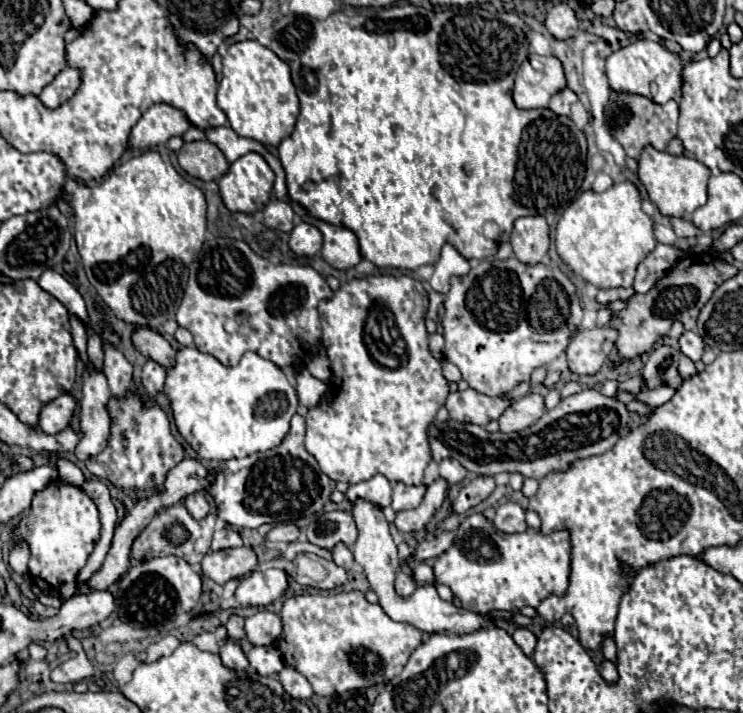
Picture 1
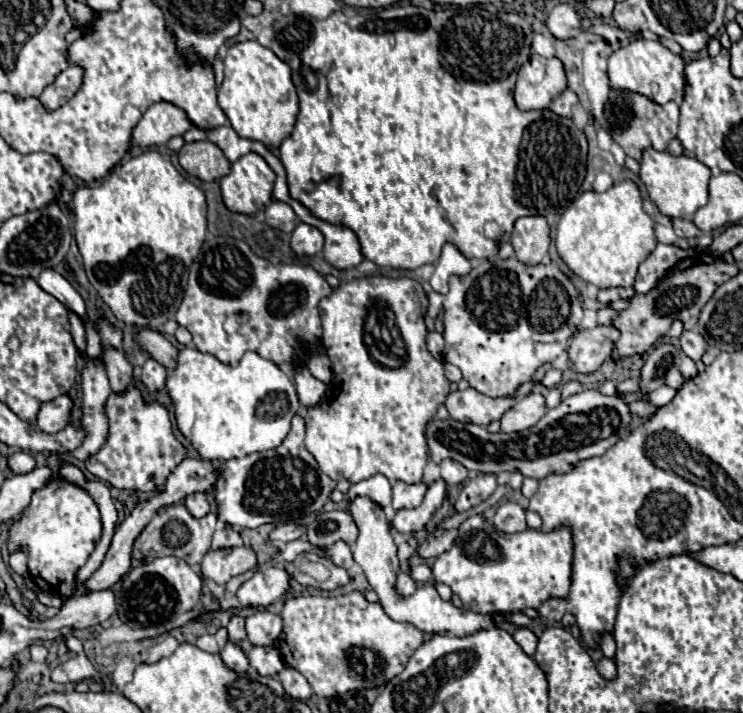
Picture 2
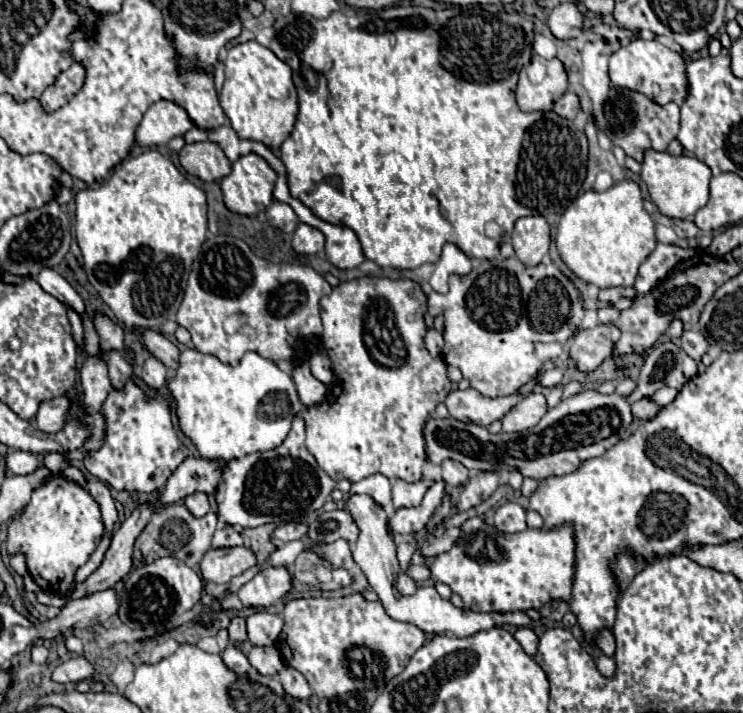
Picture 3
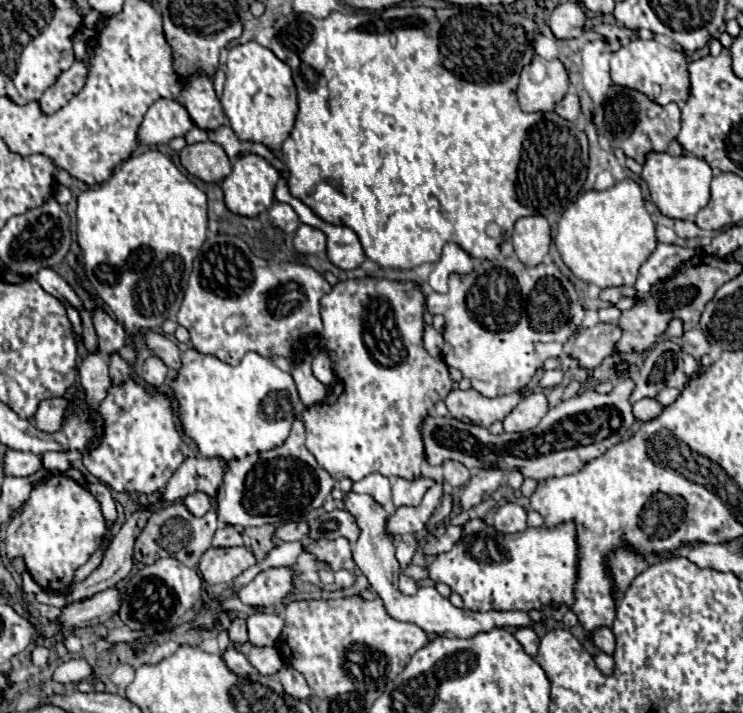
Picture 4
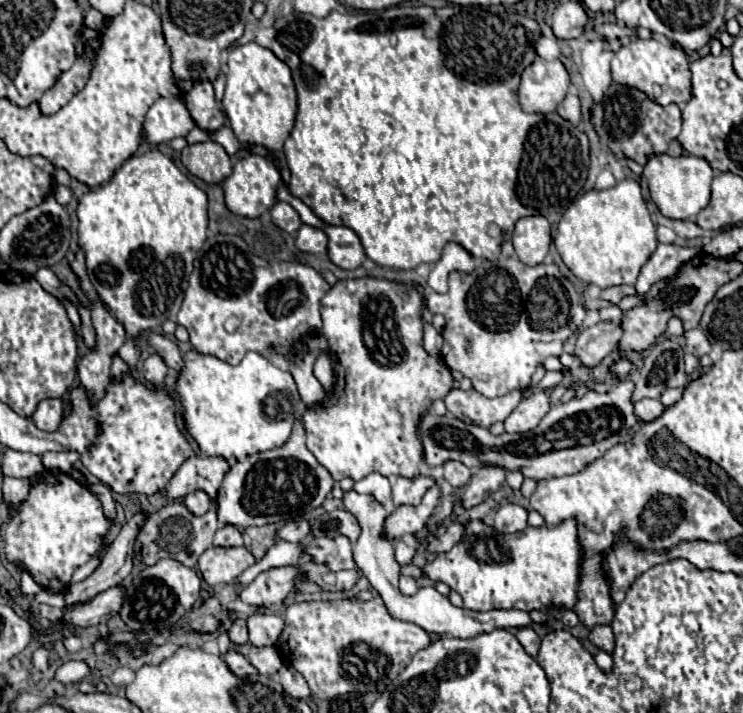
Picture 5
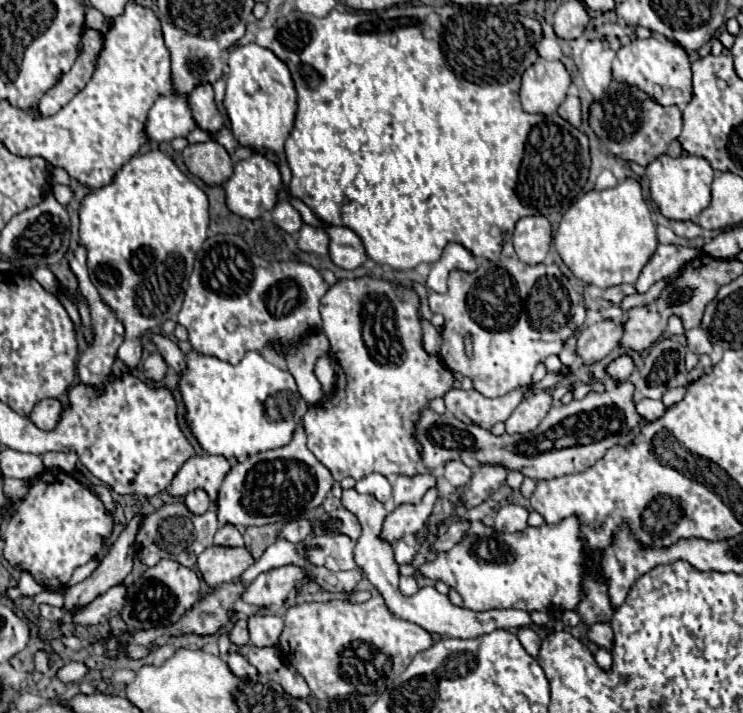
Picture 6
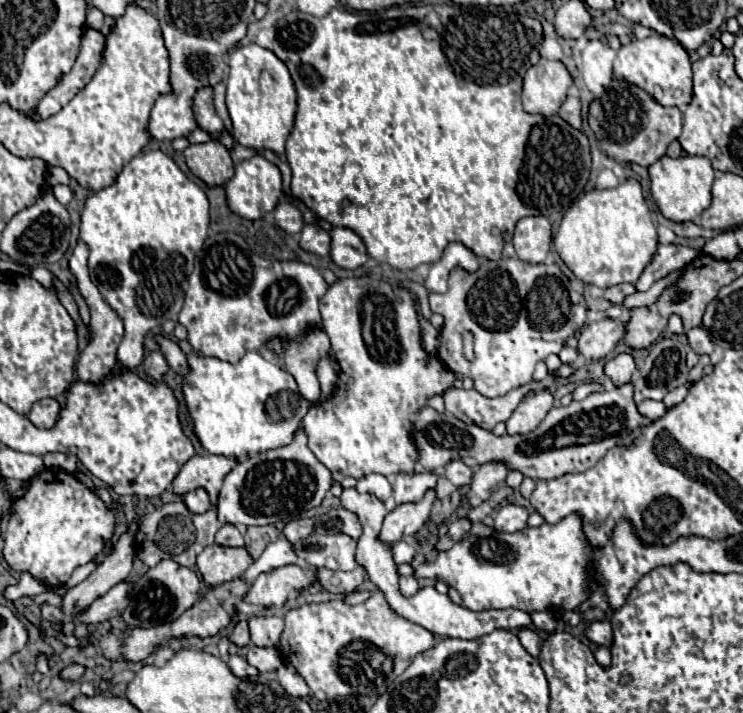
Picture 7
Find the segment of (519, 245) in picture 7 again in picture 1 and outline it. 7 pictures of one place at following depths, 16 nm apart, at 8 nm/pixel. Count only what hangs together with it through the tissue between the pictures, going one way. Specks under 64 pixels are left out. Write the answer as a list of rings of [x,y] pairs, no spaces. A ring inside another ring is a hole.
[[[524,216],[514,222],[510,244],[514,256],[524,264],[538,264],[550,246],[550,230],[542,216]]]

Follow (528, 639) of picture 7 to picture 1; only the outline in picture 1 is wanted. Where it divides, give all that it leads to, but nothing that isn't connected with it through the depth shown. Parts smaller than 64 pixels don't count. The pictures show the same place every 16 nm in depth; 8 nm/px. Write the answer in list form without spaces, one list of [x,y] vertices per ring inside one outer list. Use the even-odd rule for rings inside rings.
[[[516,628],[516,632],[512,634],[512,638],[514,638],[514,642],[520,646],[520,650],[522,650],[526,656],[532,656],[534,646],[536,646],[536,636],[534,636],[530,630],[526,630],[526,628]]]

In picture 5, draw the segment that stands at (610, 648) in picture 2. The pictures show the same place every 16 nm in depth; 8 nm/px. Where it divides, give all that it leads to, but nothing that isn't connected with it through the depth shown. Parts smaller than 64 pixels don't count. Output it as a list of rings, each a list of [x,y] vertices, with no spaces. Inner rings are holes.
[[[596,626],[592,632],[590,632],[590,640],[604,652],[612,654],[614,650],[614,634],[612,634],[612,628],[610,626]]]

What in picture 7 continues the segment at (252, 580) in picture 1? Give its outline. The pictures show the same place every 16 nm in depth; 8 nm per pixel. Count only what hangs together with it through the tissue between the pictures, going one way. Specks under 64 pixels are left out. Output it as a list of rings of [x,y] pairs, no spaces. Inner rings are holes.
[[[290,564],[282,568],[274,568],[268,574],[260,574],[254,584],[250,584],[248,592],[244,594],[244,602],[258,604],[258,606],[282,606],[288,598],[288,594],[294,590],[300,590],[308,584],[316,582],[316,576],[312,576],[310,568],[304,568],[304,564]]]

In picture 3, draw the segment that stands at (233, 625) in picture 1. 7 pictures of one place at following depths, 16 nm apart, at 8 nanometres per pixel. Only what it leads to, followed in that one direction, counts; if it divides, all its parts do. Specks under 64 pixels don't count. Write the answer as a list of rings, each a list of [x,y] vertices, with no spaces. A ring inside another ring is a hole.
[[[232,618],[230,620],[230,626],[228,626],[228,634],[230,634],[230,642],[238,644],[238,642],[244,642],[246,640],[246,624],[244,624],[244,618]]]

